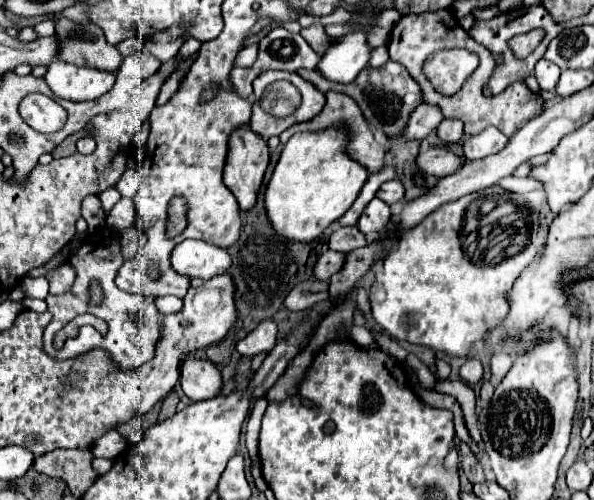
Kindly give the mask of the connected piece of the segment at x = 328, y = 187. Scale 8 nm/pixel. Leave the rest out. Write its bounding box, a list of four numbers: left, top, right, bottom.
[264,128,368,242]

